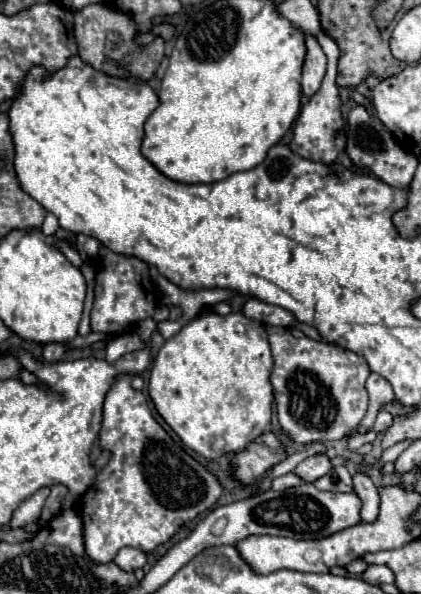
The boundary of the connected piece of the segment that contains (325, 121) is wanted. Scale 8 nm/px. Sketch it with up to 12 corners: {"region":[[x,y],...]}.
{"region":[[320,32],[328,72],[302,106],[290,148],[334,162],[346,146],[336,42]]}

